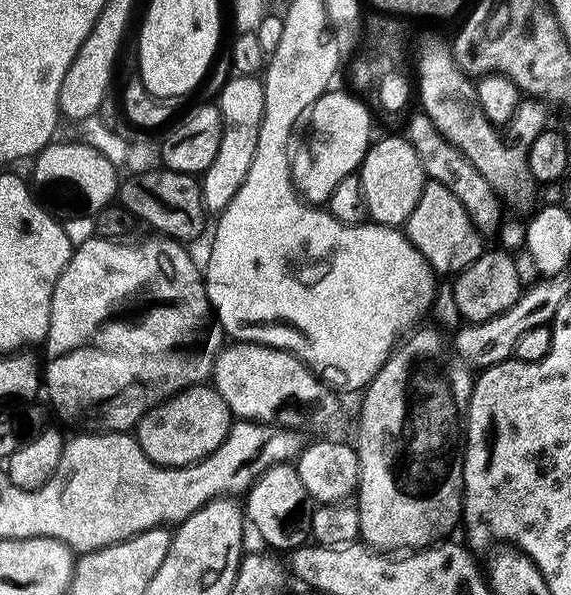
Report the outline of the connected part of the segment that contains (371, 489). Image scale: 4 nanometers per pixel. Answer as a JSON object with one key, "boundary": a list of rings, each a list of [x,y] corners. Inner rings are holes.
{"boundary":[[[421,328],[410,331],[389,353],[385,364],[375,374],[375,378],[364,389],[365,401],[361,404],[361,421],[357,424],[357,461],[361,467],[361,473],[357,479],[357,491],[355,493],[355,507],[359,514],[360,539],[368,547],[374,550],[416,550],[428,548],[430,544],[438,543],[453,527],[458,527],[463,516],[463,466],[465,465],[465,420],[469,417],[469,403],[473,393],[474,373],[454,353],[450,345],[433,328]]]}

